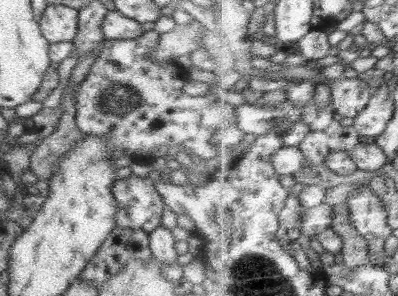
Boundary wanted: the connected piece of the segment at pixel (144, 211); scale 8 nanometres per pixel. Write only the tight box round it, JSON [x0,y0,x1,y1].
[112,174,167,234]

